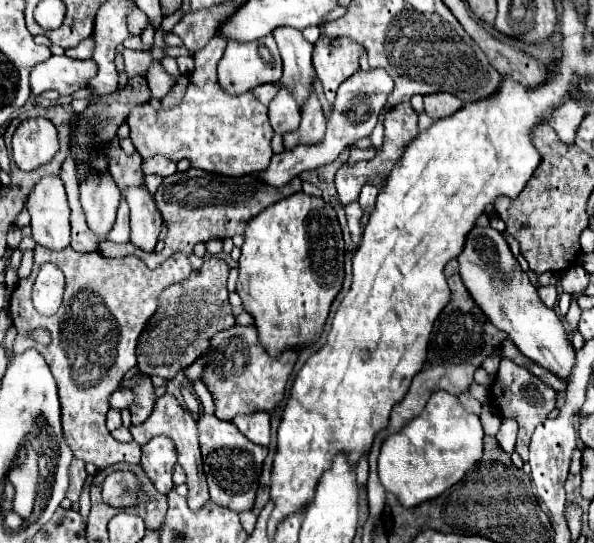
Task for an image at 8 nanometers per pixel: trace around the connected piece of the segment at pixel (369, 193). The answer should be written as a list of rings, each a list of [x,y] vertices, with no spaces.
[[[365,184],[363,190],[361,190],[361,196],[359,196],[359,204],[363,206],[365,212],[371,212],[373,206],[375,206],[375,200],[377,200],[377,194],[379,194],[379,188],[373,186],[373,184]]]

